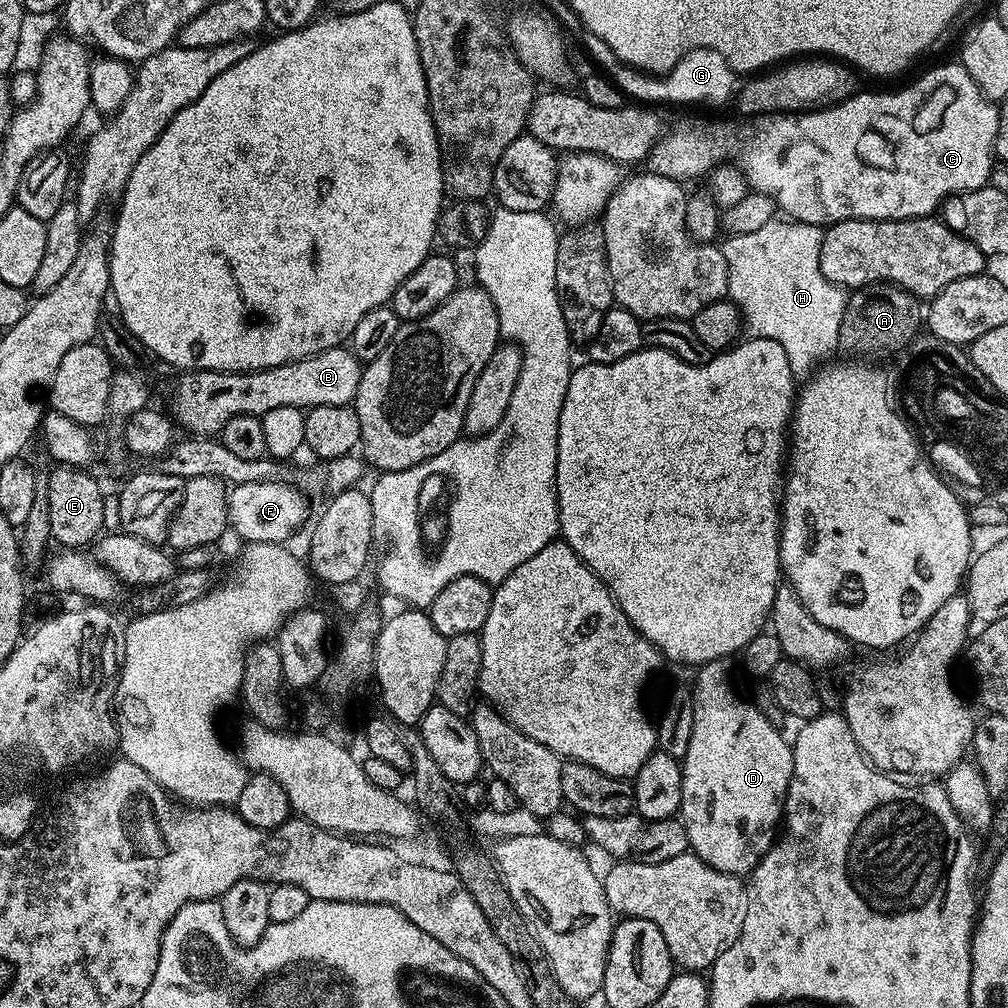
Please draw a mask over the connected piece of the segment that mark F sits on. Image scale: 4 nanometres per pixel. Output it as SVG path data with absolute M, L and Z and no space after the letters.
M279 480L246 482L235 485L228 493L228 522L231 531L241 536L241 541L257 544L284 544L304 524L308 508L304 496L293 485Z

